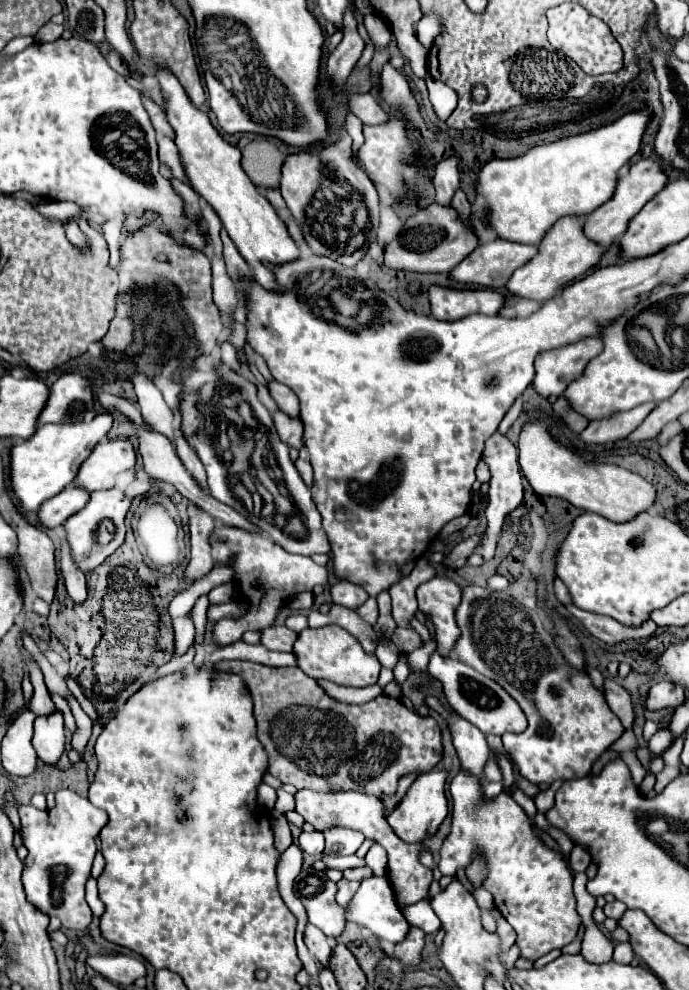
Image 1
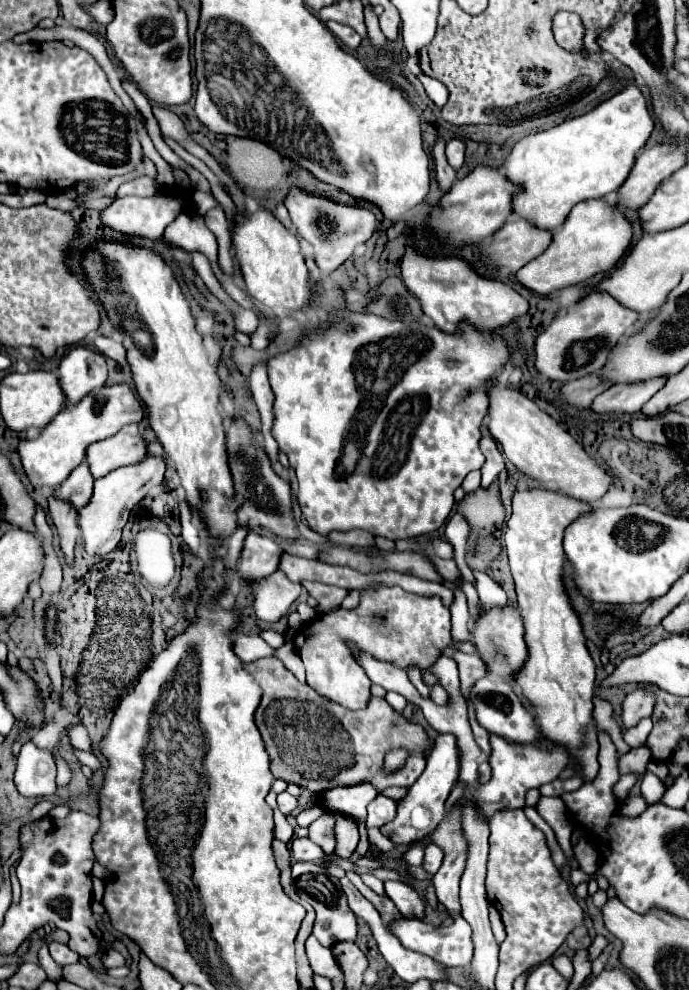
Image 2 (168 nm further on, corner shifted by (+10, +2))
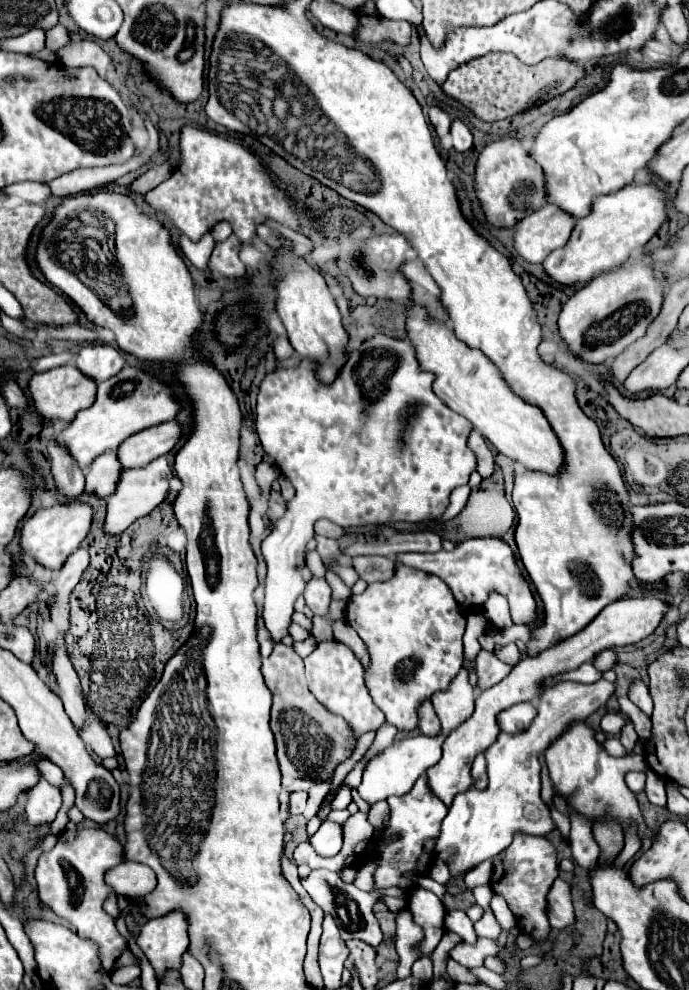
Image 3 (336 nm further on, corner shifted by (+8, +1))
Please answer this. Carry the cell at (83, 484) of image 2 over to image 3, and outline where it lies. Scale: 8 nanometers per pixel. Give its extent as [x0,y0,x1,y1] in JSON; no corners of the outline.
[87,450,121,496]

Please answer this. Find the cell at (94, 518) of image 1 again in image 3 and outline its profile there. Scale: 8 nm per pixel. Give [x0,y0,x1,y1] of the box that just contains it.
[103,456,173,534]

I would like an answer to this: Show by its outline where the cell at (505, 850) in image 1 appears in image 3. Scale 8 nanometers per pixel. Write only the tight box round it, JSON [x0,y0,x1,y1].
[493,834,559,942]

